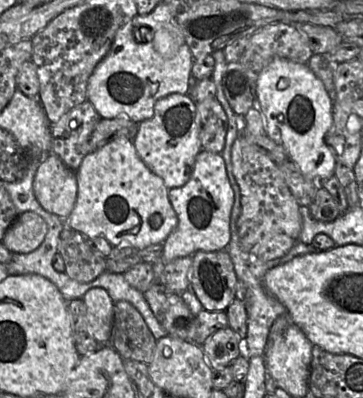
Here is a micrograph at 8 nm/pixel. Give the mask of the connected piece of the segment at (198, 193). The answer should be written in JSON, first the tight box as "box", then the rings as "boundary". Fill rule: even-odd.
{"box":[163,149,234,261],"boundary":[[[202,149],[196,158],[191,178],[184,186],[169,189],[169,199],[177,214],[178,224],[163,243],[163,261],[193,256],[199,251],[227,249],[231,240],[230,220],[234,190],[221,153]]]}

